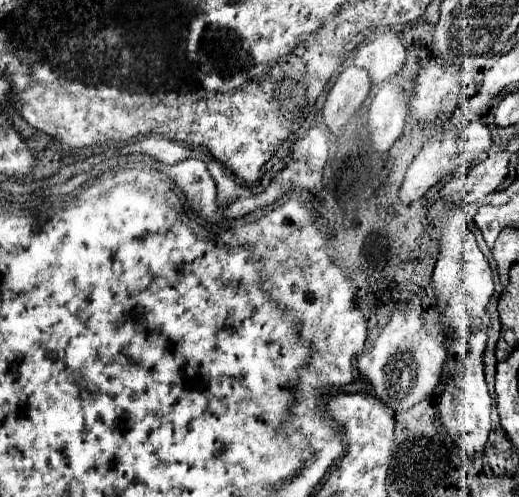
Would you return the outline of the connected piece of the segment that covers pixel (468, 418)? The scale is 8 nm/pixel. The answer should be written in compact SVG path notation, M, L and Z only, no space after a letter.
M476 331L468 339L468 353L458 357L450 357L448 365L452 365L452 379L448 381L444 393L440 395L438 413L442 427L452 437L452 441L458 445L462 453L468 457L474 457L484 451L484 445L490 435L490 411L492 411L492 397L488 393L486 381L484 381L484 369L482 369L482 351L486 347L486 335L482 331Z

